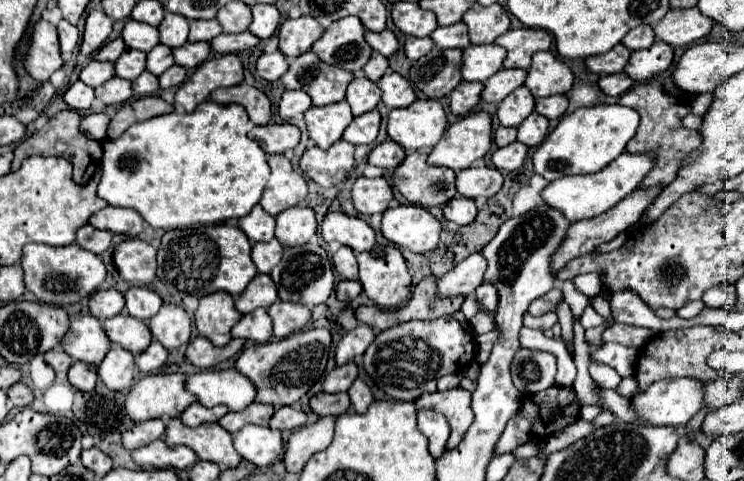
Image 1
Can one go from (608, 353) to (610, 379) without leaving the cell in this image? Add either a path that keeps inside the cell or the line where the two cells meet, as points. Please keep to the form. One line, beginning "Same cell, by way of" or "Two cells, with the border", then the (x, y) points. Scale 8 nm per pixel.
Two cells, with the border (590, 357), (597, 362), (605, 364), (605, 366), (613, 367), (613, 370), (616, 370), (617, 374), (623, 379)

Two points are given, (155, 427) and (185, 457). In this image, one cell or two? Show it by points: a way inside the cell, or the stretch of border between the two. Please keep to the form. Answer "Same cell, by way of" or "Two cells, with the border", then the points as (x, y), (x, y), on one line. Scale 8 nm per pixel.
Two cells, with the border (131, 452), (134, 449), (149, 445), (152, 441), (163, 438)

